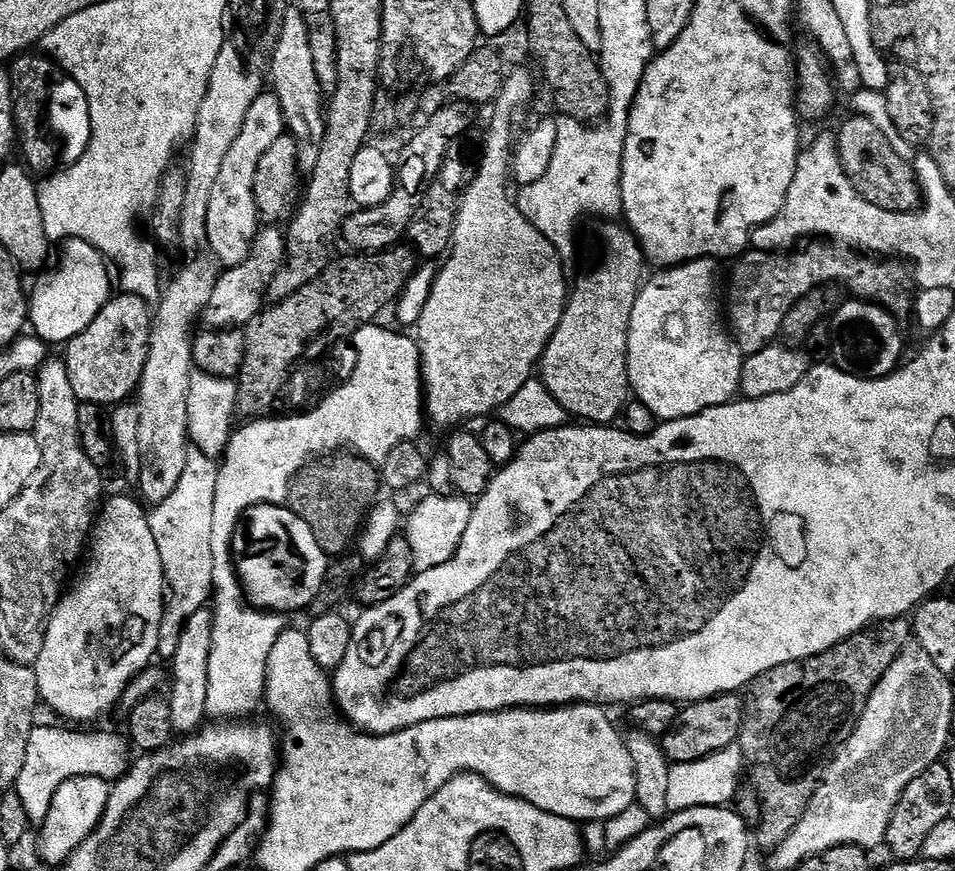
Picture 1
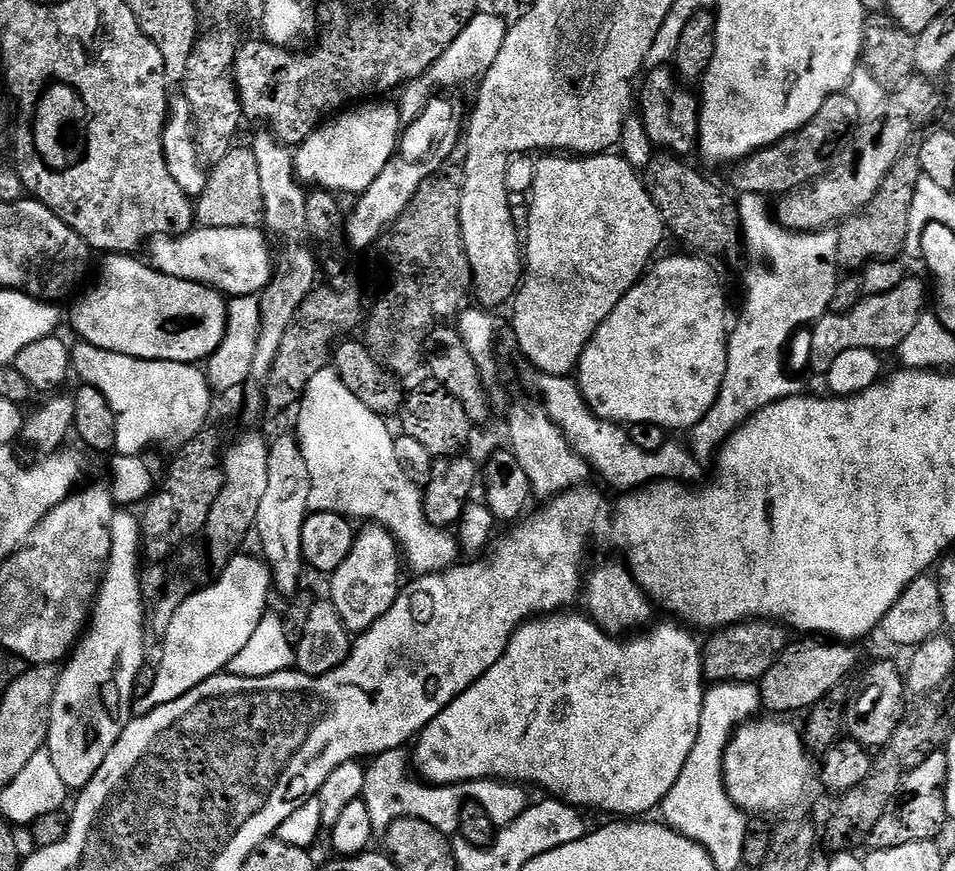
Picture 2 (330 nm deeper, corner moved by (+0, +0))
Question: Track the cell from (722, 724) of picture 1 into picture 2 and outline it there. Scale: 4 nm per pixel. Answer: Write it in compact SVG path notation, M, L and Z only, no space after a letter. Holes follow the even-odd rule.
M800 638L797 644L796 641L789 643L778 662L774 662L774 666L766 670L764 679L759 681L763 707L768 707L772 714L788 714L784 712L803 713L825 703L831 697L828 695L855 670L860 660L860 652L856 648L859 647L844 642L825 642L820 638Z

